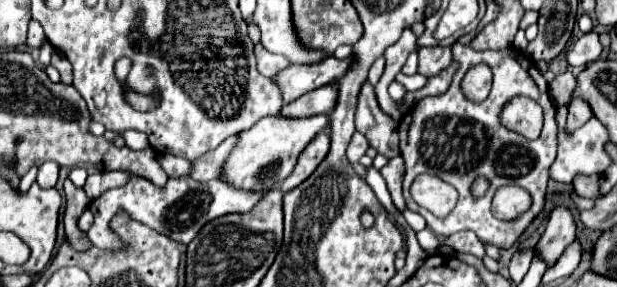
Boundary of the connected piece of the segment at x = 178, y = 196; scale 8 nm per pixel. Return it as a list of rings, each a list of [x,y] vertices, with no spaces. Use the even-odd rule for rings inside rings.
[[[133,177],[125,187],[119,189],[109,189],[105,191],[99,199],[91,201],[89,211],[95,215],[95,221],[91,229],[87,231],[89,239],[93,241],[95,247],[103,251],[117,251],[119,249],[119,235],[115,235],[109,227],[111,217],[115,215],[117,209],[125,209],[131,219],[149,225],[151,229],[167,235],[169,239],[177,243],[191,243],[191,239],[199,233],[199,229],[223,215],[229,213],[247,213],[251,207],[255,207],[263,199],[265,191],[239,191],[239,187],[231,187],[223,179],[213,179],[209,183],[197,183],[191,177],[179,177],[179,179],[169,179],[165,189],[157,189],[153,183],[149,183],[143,177]],[[177,211],[177,215],[175,215]],[[177,223],[177,225],[175,225]]]

